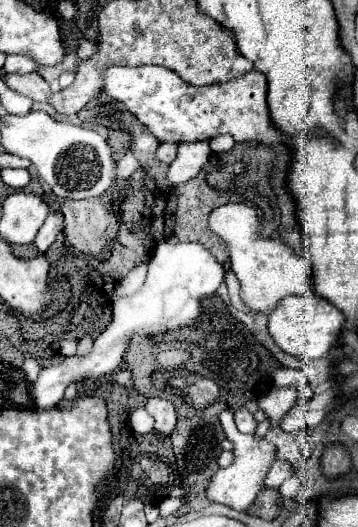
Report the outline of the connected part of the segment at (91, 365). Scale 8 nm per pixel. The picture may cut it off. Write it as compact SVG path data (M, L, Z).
M158 242L154 256L150 260L148 276L142 288L132 294L120 298L116 290L112 290L108 296L112 304L112 324L94 340L94 350L80 358L80 356L68 356L60 364L52 364L48 368L42 368L38 378L30 382L30 398L36 408L52 408L56 406L66 386L74 382L82 382L86 378L98 378L104 374L114 372L120 362L126 356L126 350L130 346L130 340L134 334L138 336L150 336L150 334L164 334L176 328L182 328L186 324L192 324L200 314L200 304L204 296L210 296L218 290L218 286L224 282L224 264L216 260L214 254L210 254L208 248L204 248L200 242Z

